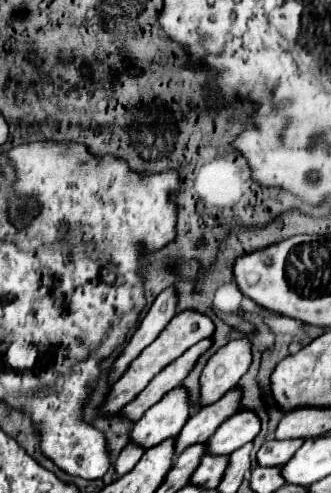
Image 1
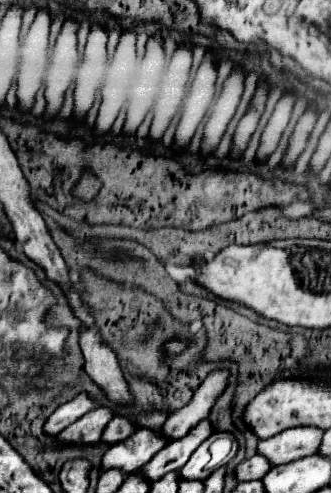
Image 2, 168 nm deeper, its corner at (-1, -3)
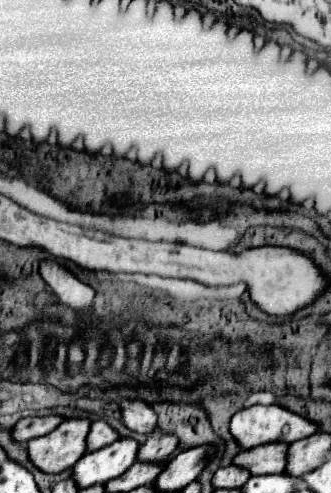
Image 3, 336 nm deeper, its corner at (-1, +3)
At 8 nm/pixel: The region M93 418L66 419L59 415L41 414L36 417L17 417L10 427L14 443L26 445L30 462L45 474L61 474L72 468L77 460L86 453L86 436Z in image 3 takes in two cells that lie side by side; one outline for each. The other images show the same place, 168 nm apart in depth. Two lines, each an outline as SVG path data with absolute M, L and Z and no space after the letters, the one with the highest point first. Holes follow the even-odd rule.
M41 414L36 417L17 417L10 427L10 435L14 443L26 445L26 442L33 440L33 438L52 432L61 422L64 422L64 418L52 414Z
M93 418L66 419L61 422L57 428L45 434L38 436L26 442L26 451L30 462L38 470L45 474L61 474L67 468L72 468L77 460L86 453L86 436L92 424Z

